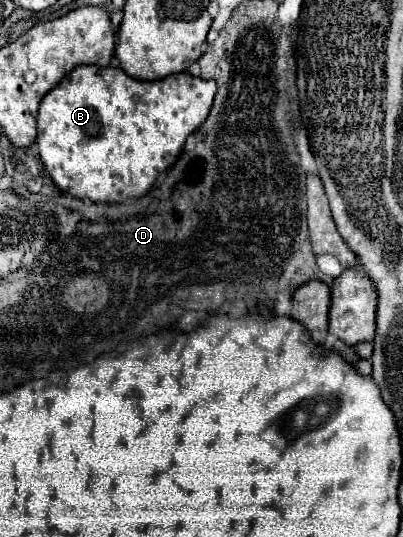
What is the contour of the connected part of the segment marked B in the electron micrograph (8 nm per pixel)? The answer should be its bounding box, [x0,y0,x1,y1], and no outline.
[37,66,215,202]

